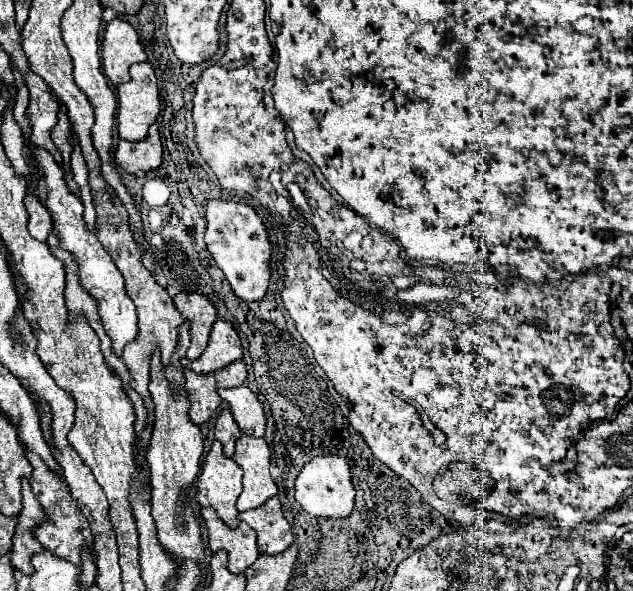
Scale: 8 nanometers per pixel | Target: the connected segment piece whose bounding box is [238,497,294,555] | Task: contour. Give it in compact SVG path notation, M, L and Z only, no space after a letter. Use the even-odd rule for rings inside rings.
M278 497L268 499L264 505L260 505L256 509L240 513L238 519L248 523L256 531L260 553L278 555L278 553L286 551L294 541L290 523L282 515Z

